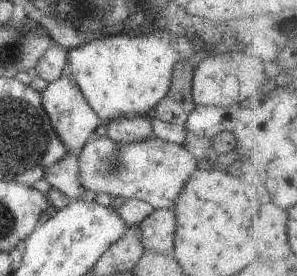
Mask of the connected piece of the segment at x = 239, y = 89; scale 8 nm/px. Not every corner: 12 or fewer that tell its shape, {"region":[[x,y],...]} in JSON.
{"region":[[207,53],[194,69],[196,106],[262,98],[262,57]]}

